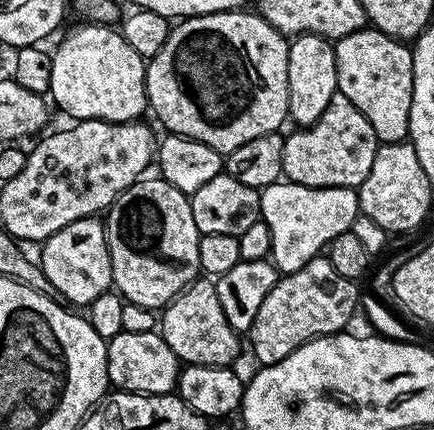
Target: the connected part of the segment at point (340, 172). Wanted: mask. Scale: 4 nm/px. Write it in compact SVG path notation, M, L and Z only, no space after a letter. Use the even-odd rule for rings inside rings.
M342 92L331 98L327 110L309 128L297 128L285 136L283 146L284 179L291 184L308 188L352 188L360 189L371 174L371 162L379 147L379 138L371 130L371 122L355 110L355 106Z

